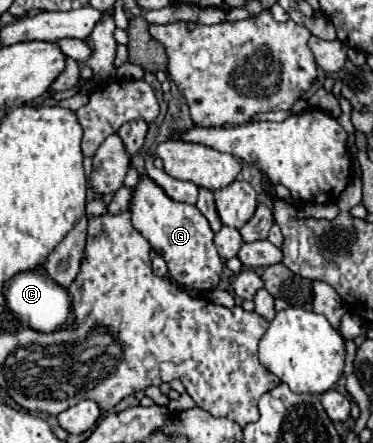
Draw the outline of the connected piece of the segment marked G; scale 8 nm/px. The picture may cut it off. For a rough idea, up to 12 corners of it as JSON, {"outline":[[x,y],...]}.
{"outline":[[149,177],[131,199],[133,227],[183,287],[215,289],[223,263],[195,205]]}

